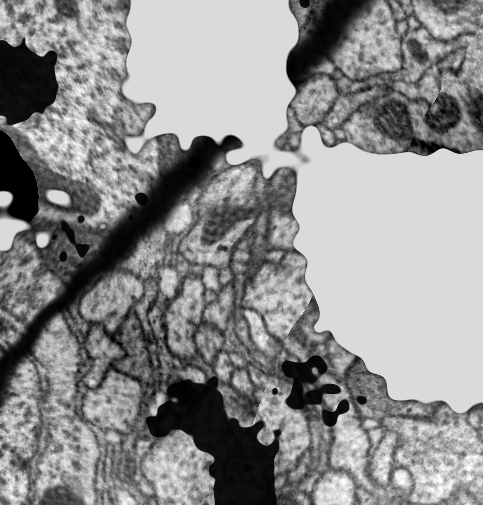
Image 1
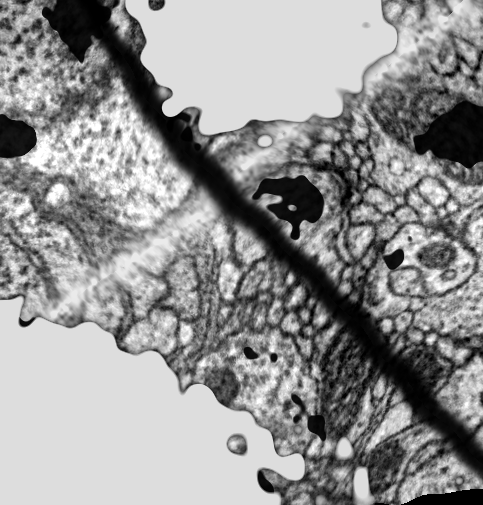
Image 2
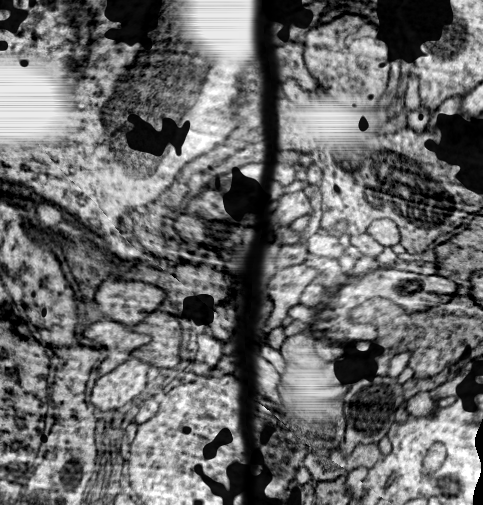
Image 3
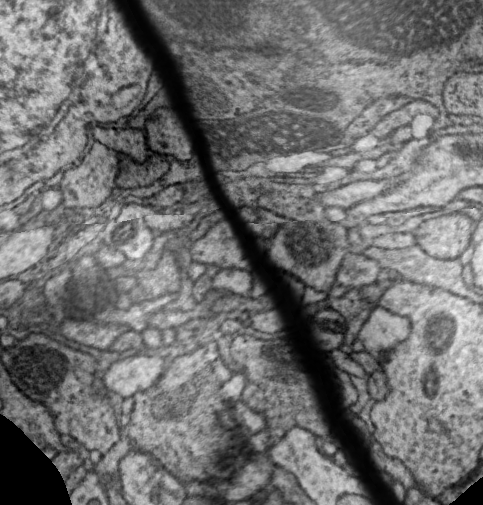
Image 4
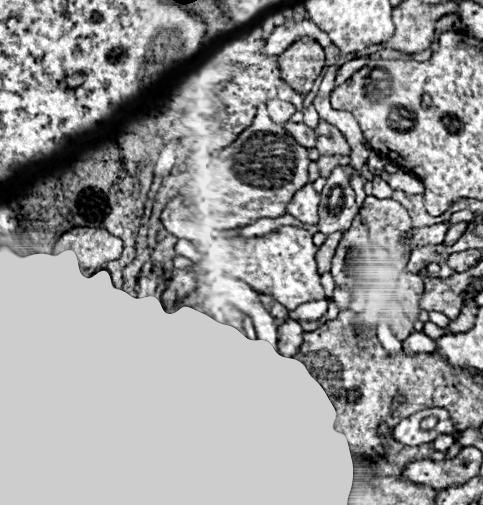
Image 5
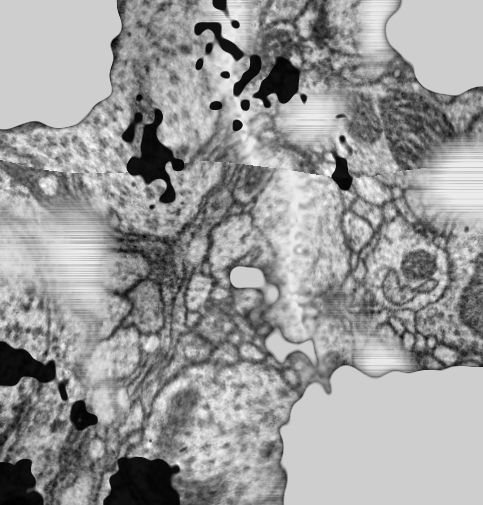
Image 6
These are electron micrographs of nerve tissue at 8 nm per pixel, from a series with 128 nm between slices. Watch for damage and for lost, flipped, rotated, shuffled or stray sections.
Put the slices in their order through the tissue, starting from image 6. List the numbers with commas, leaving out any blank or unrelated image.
6, 2, 3, 1, 5, 4

